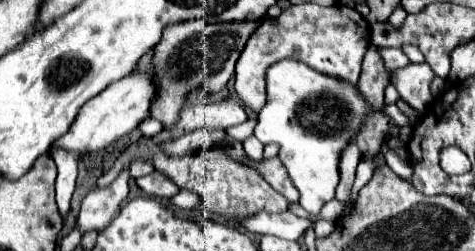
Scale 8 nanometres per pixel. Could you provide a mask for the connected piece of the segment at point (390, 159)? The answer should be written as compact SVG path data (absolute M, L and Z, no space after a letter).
M383 143L381 151L385 153L385 161L387 161L387 165L393 169L393 173L397 173L397 175L399 175L399 177L403 177L403 179L411 175L411 165L409 165L407 161L399 159L395 153L391 153L391 151L389 151L389 147L387 147L387 143Z

